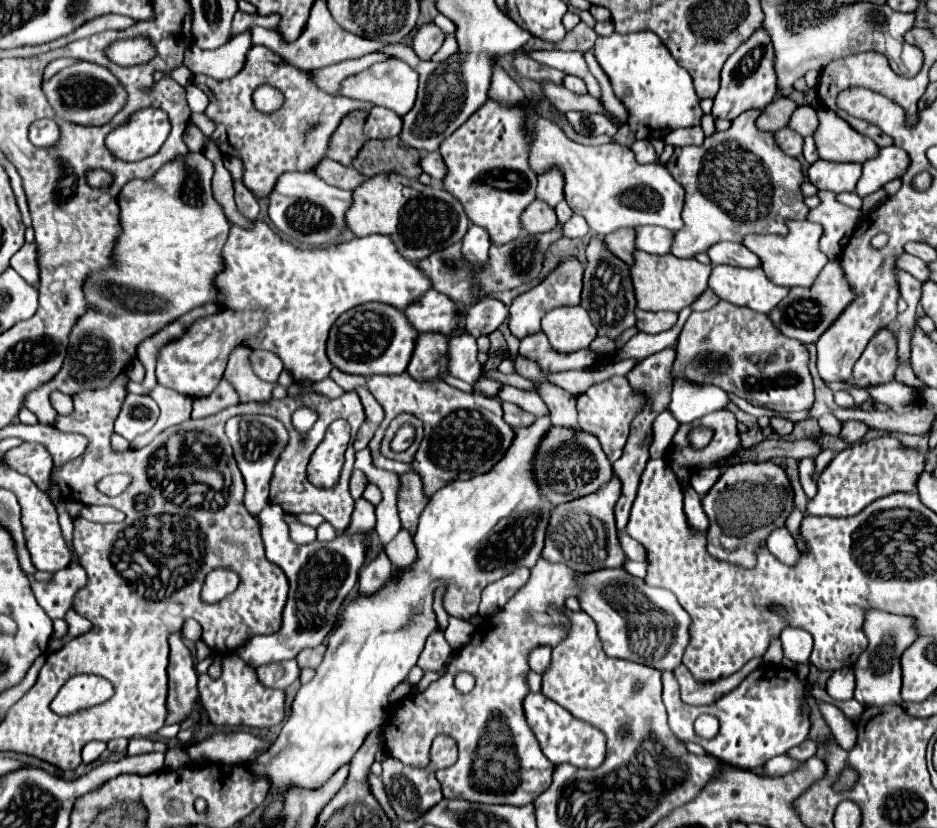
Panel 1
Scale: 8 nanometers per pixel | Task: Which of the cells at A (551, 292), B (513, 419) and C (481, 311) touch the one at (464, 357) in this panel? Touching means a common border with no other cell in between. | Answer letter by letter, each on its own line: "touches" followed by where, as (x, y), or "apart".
A: apart
B: apart
C: touches (471, 334)

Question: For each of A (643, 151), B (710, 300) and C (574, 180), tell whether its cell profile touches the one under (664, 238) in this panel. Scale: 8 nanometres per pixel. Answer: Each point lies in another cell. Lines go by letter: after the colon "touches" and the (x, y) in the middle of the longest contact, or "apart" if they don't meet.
A: apart
B: apart
C: touches (655, 225)

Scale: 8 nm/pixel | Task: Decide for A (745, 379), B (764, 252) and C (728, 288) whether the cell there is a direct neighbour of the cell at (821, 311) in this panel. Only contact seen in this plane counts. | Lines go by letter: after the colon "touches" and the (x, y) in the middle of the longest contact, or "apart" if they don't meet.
A: touches (781, 333)
B: touches (813, 281)
C: touches (779, 303)

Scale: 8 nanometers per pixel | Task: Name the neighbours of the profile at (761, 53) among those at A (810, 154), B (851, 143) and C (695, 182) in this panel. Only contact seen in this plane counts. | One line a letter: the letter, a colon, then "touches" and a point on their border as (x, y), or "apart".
A: apart
B: apart
C: touches (746, 111)

